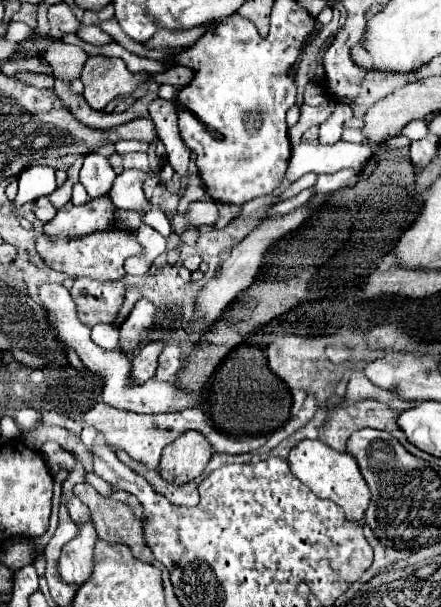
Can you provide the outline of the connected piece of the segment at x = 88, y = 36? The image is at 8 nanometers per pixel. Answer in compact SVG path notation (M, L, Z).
M80 26L78 30L78 36L84 40L84 42L90 42L90 44L108 44L108 42L114 42L114 38L110 34L106 34L104 30L100 30L98 26Z

